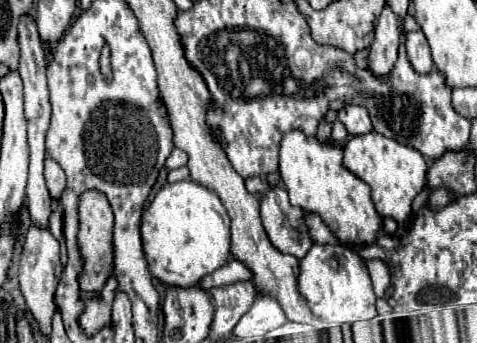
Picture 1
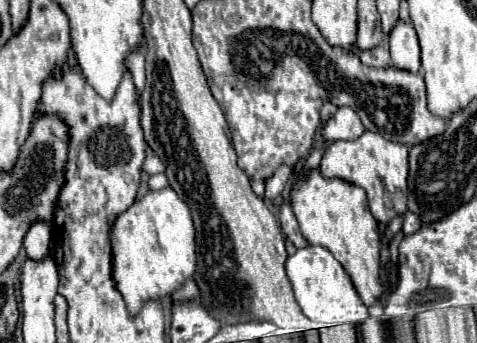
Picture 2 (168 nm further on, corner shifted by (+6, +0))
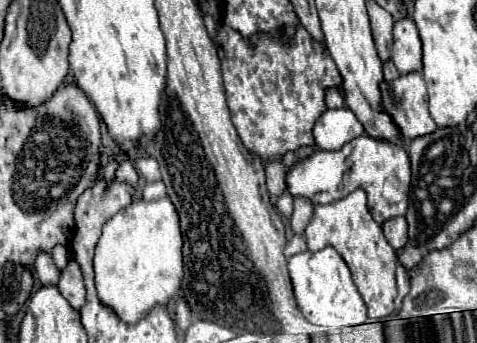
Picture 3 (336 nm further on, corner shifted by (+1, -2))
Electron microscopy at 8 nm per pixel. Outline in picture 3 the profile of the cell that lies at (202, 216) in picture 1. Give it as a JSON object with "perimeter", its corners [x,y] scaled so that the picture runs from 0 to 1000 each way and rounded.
{"perimeter":[[[287,583],[249,612],[216,659],[216,682],[199,723],[199,834],[212,880],[241,904],[266,939],[287,945],[329,886],[350,886],[379,845],[388,793],[384,688],[375,671],[375,624],[358,583]]]}

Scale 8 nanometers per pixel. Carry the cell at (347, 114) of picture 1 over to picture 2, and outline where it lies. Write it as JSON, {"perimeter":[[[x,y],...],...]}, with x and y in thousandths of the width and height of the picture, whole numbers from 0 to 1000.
{"perimeter":[[[709,315],[704,332],[675,362],[675,397],[683,414],[746,408],[759,391],[763,367],[738,315]]]}

